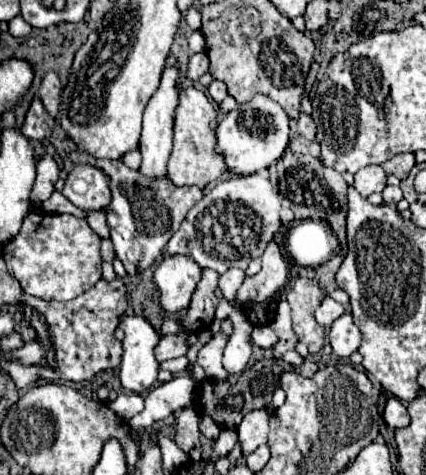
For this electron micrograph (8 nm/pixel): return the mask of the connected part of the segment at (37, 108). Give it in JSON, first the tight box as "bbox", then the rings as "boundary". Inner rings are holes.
{"bbox":[21,97,55,139],"boundary":[[[35,97],[29,111],[27,111],[27,117],[25,117],[25,123],[23,123],[23,129],[21,133],[27,137],[27,139],[47,139],[51,135],[55,127],[55,121],[49,117],[49,113],[45,111],[43,103]]]}

